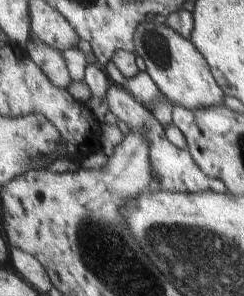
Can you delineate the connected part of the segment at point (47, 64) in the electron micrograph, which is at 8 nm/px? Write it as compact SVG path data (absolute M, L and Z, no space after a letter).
M34 37L26 44L26 48L36 64L40 65L40 68L58 88L66 89L66 86L70 86L72 76L68 72L64 56L60 54L60 49Z

